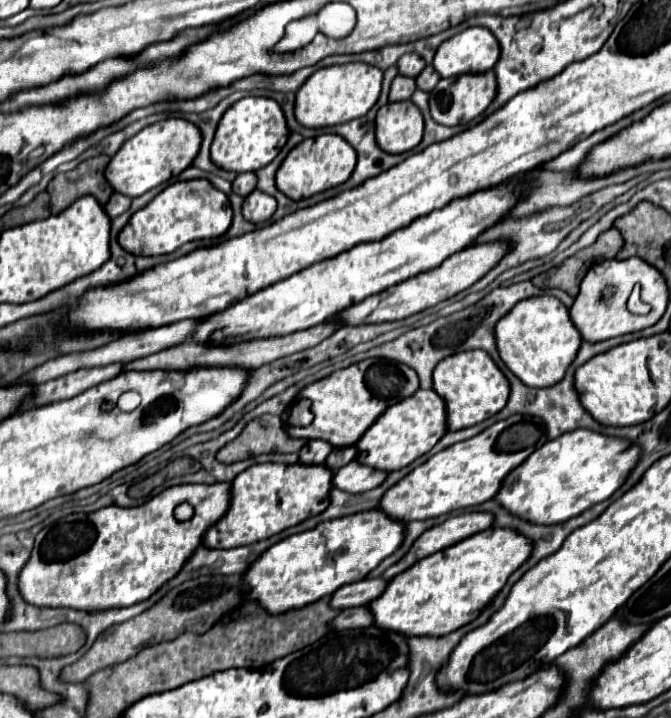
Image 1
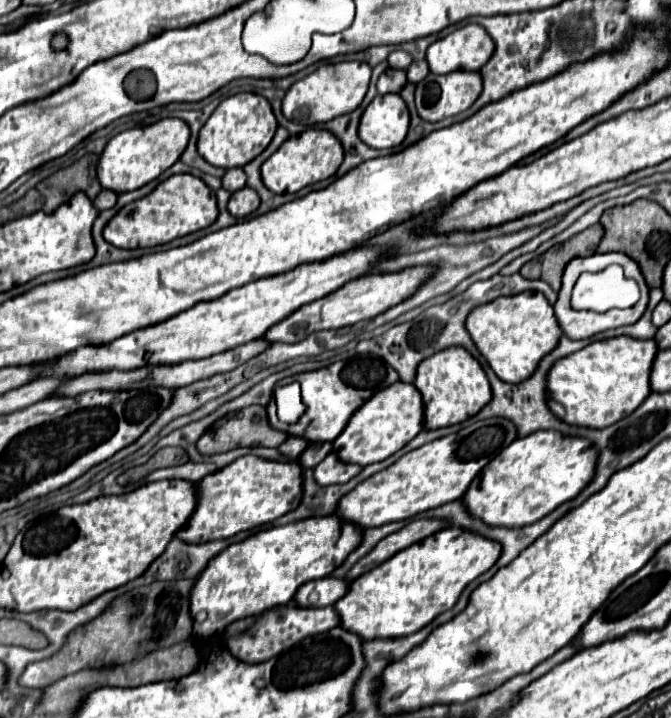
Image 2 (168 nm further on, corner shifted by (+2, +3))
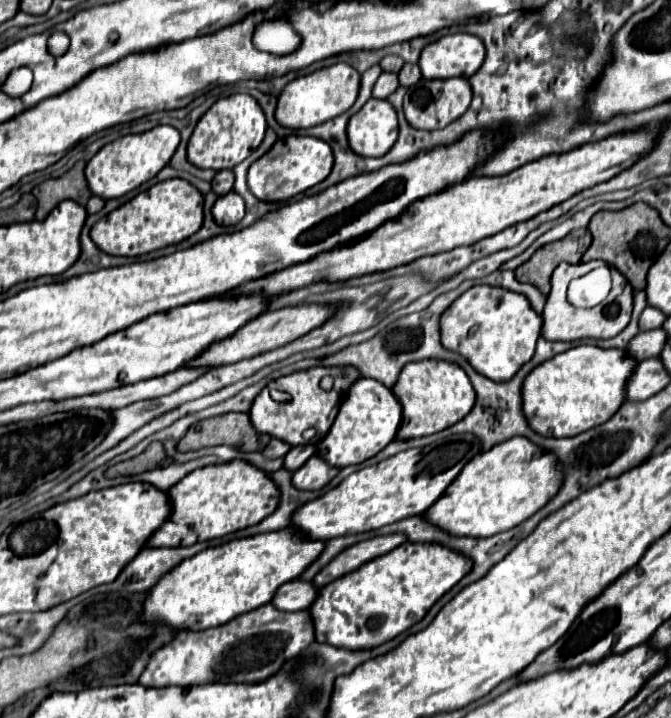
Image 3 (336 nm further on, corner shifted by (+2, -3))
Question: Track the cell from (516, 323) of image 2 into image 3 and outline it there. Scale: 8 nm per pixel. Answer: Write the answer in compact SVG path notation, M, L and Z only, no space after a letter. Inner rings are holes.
M478 284L460 294L440 316L440 344L464 356L482 376L504 382L534 356L540 328L542 318L530 308L524 296L506 288Z

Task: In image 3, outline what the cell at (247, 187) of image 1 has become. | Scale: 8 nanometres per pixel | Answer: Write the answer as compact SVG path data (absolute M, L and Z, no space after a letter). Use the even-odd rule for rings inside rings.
M216 172L216 176L212 178L210 184L212 184L212 192L216 192L220 196L220 194L226 194L232 190L234 176L232 176L232 172Z

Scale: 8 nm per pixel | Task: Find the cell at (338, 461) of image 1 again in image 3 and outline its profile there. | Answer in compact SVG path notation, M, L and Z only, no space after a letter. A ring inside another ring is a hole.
M304 444L304 446L296 446L290 448L290 452L284 456L284 468L294 472L298 470L310 456L314 456L314 444Z

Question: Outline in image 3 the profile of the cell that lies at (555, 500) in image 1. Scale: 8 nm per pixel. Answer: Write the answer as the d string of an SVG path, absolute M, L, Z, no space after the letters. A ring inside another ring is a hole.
M514 436L510 440L504 440L492 446L486 452L480 452L480 456L474 456L472 460L468 460L468 464L464 466L464 472L460 472L460 476L452 480L452 484L448 486L448 492L444 492L444 496L440 496L440 500L436 500L436 504L432 504L432 508L428 508L428 512L424 512L422 518L428 524L452 536L488 538L498 532L510 530L512 526L530 518L558 492L556 488L560 488L560 470L558 470L556 456L552 456L550 452L544 452L540 446L532 444L524 436Z

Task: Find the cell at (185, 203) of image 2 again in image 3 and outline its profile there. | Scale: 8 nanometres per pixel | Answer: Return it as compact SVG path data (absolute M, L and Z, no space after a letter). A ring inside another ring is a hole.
M174 178L166 182L158 182L146 192L136 194L132 200L112 210L106 218L96 222L90 230L92 242L106 254L112 256L142 256L170 244L178 244L192 234L196 234L202 226L202 194L186 180Z

